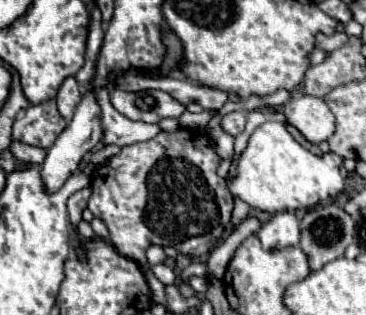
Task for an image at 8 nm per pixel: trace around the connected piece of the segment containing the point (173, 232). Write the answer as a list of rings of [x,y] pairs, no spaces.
[[[179,128],[177,132],[159,132],[157,138],[151,138],[149,142],[125,146],[117,156],[97,168],[87,208],[95,218],[107,224],[111,244],[125,258],[133,258],[145,266],[145,248],[149,244],[173,246],[181,254],[199,258],[221,242],[221,236],[231,222],[233,196],[225,186],[225,178],[217,174],[219,164],[221,156],[215,152],[213,142],[205,132],[193,132],[187,128]]]

